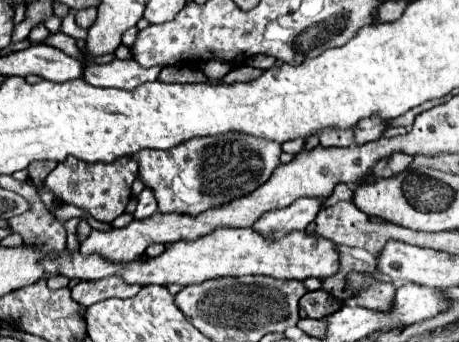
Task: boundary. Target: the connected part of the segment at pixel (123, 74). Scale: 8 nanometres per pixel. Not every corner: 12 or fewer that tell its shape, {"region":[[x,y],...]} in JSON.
{"region":[[132,59],[90,63],[84,79],[94,87],[136,89],[156,81],[162,67]]}

